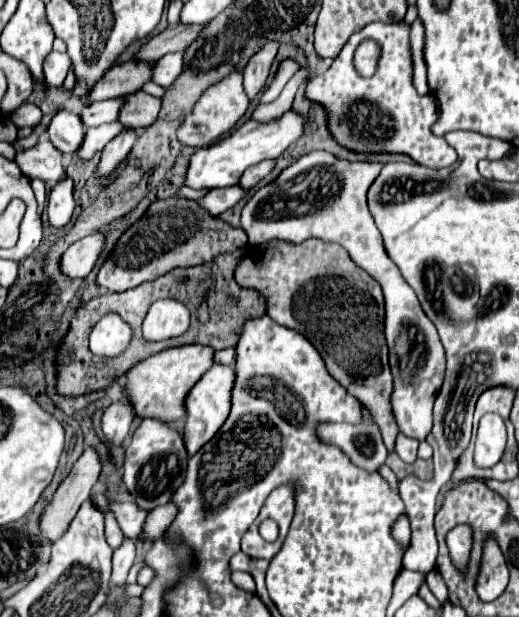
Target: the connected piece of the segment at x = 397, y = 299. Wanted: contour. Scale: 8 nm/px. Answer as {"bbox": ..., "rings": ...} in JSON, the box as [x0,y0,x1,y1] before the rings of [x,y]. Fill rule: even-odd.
{"bbox":[242,152,446,440],"rings":[[[308,152],[248,200],[242,210],[242,228],[254,246],[274,238],[290,240],[294,244],[308,238],[340,244],[348,250],[356,266],[380,282],[386,300],[386,340],[394,374],[394,416],[402,434],[424,440],[432,430],[432,404],[444,380],[446,358],[438,332],[420,308],[414,290],[404,282],[388,254],[384,254],[380,232],[368,210],[368,186],[372,186],[382,168],[382,162],[350,162],[336,158],[330,152]]]}

